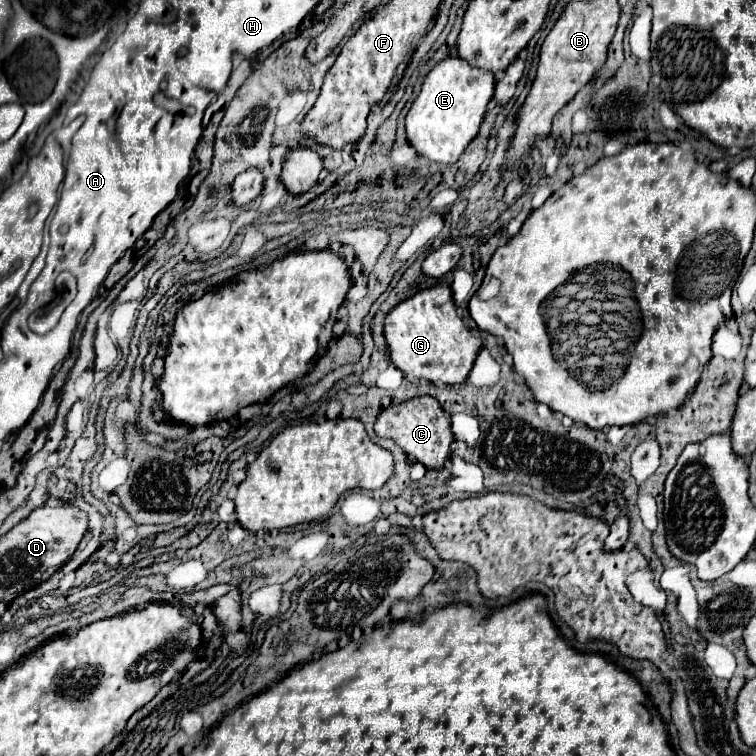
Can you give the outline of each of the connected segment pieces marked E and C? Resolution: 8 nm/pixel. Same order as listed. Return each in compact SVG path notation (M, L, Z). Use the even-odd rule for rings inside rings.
M458 56L444 58L424 78L422 90L406 114L406 138L418 156L438 164L458 162L464 148L478 134L488 102L494 94L494 74L472 68Z
M418 396L384 408L378 414L374 430L378 436L392 438L412 460L424 464L426 468L442 468L450 458L450 444L454 440L454 434L450 430L450 416L432 396Z

